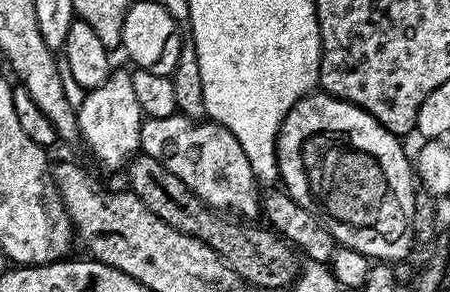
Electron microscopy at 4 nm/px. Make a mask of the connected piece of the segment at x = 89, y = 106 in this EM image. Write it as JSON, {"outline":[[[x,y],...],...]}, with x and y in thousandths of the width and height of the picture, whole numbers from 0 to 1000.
{"outline":[[[249,243],[247,260],[233,267],[233,281],[224,281],[224,295],[200,305],[187,325],[171,394],[182,490],[193,490],[196,514],[233,572],[271,579],[282,551],[311,517],[309,462],[322,401],[313,363],[304,363],[289,243]]]}

